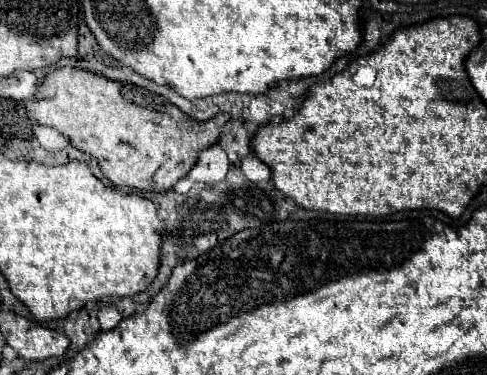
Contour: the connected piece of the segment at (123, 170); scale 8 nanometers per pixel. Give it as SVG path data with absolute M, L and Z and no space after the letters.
M58 67L48 73L44 81L38 85L32 99L34 99L34 121L38 125L48 125L58 129L62 135L70 139L70 143L76 149L98 159L100 169L116 187L130 187L130 189L142 189L142 191L172 189L172 185L178 179L188 175L188 171L196 161L196 155L218 141L222 127L228 123L226 113L216 115L210 121L198 123L190 119L174 103L166 101L164 97L144 87L136 87L124 81L114 81L104 75L92 73L88 69L78 69L78 67Z

